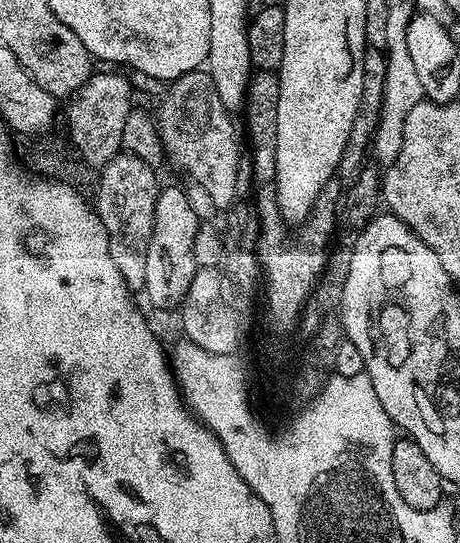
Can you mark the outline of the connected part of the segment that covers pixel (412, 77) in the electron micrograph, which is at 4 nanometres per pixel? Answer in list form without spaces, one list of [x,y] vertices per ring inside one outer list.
[[[404,21],[386,25],[383,39],[384,49],[387,51],[385,63],[387,76],[383,88],[383,104],[381,115],[377,121],[377,128],[373,131],[371,139],[372,153],[377,153],[376,161],[382,167],[388,168],[399,156],[399,148],[403,148],[403,124],[407,124],[407,116],[411,108],[425,98],[423,84],[415,73],[415,64],[411,64],[411,52],[407,52],[407,36],[405,35],[406,23]]]

